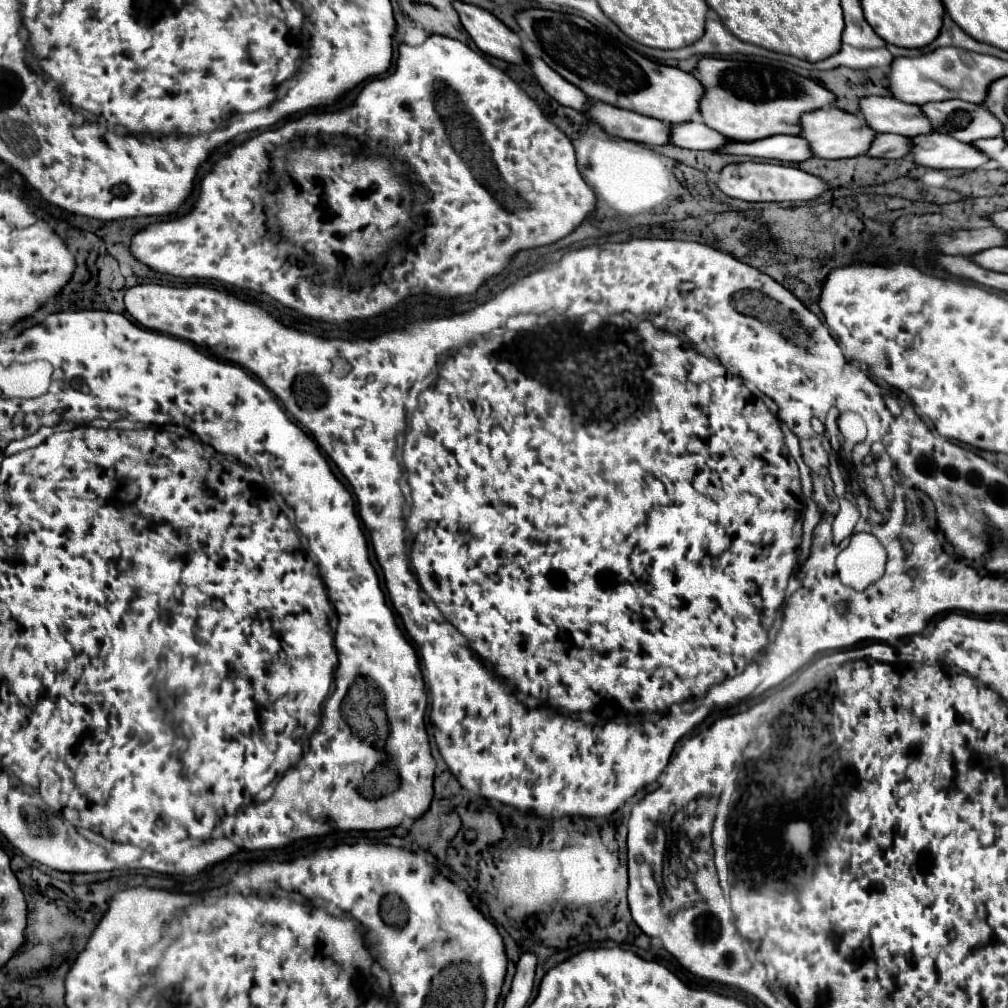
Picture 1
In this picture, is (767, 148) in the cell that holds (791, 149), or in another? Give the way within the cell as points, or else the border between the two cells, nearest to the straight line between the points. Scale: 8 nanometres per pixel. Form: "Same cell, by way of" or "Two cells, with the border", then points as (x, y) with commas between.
Same cell, by way of (780, 149)

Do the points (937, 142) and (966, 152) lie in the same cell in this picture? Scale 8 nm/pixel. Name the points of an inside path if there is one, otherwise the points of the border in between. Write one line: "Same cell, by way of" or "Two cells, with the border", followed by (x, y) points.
Same cell, by way of (954, 147)

